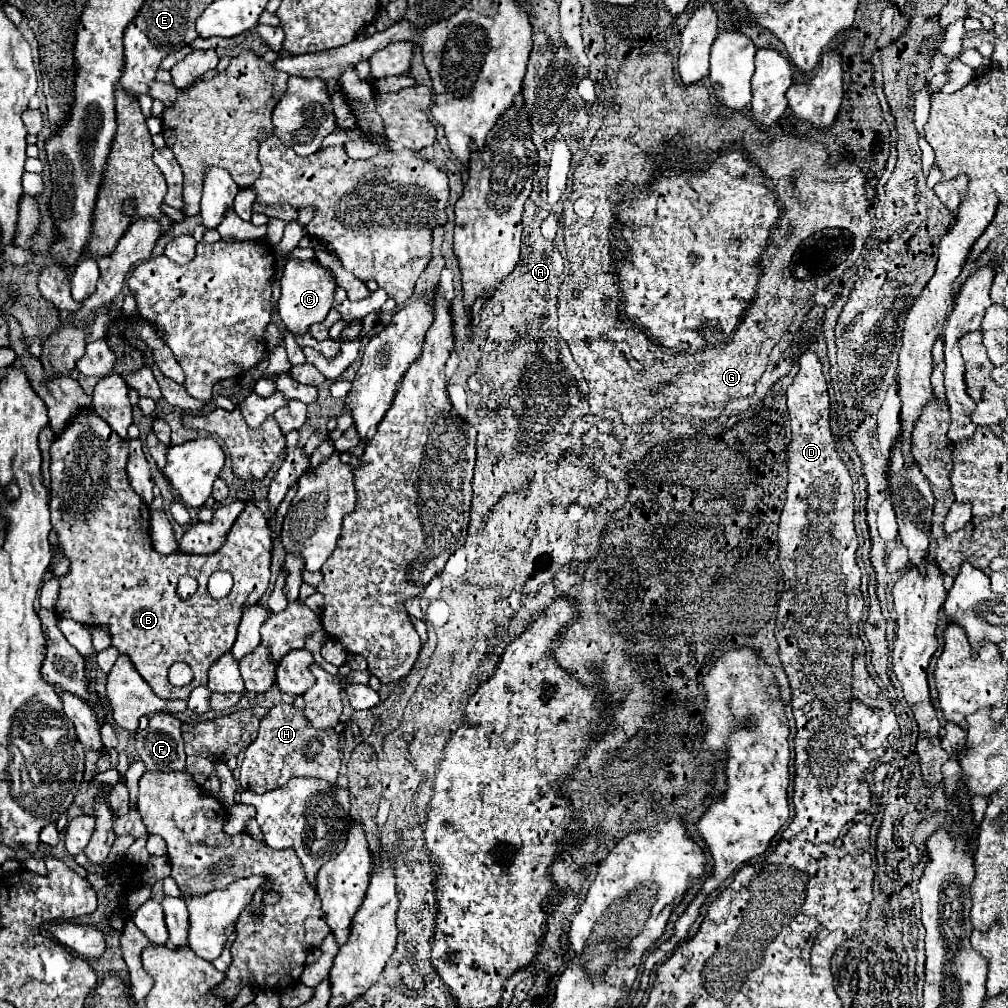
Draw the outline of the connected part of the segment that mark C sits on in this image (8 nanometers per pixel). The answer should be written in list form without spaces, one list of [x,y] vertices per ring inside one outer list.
[[[288,258],[286,266],[284,266],[284,274],[282,274],[282,296],[280,296],[280,304],[278,304],[278,312],[280,312],[280,318],[284,320],[286,328],[290,332],[304,334],[310,324],[322,322],[332,308],[334,288],[336,288],[336,284],[334,284],[332,276],[318,264],[308,262],[308,260],[302,262],[296,258]]]

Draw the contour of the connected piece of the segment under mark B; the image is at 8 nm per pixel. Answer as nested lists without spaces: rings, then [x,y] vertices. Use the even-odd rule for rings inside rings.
[[[86,408],[82,412],[78,412],[70,424],[64,428],[64,432],[60,432],[52,446],[50,446],[50,514],[52,514],[52,528],[54,532],[58,534],[58,548],[56,548],[56,556],[62,558],[66,556],[68,562],[70,562],[70,572],[66,576],[60,576],[58,582],[60,582],[60,596],[56,600],[56,606],[54,606],[54,612],[56,612],[56,618],[64,620],[64,618],[70,618],[70,620],[76,620],[80,624],[86,624],[86,626],[106,626],[110,630],[110,636],[112,636],[112,646],[116,646],[120,650],[120,654],[126,654],[130,658],[130,662],[134,664],[134,668],[138,670],[138,674],[150,684],[150,688],[164,700],[176,700],[176,698],[182,698],[186,700],[188,694],[198,688],[198,686],[206,686],[206,672],[208,668],[218,660],[218,656],[222,656],[224,652],[228,652],[236,640],[236,630],[238,630],[238,624],[240,624],[240,618],[242,614],[252,608],[254,604],[258,604],[258,600],[262,600],[264,592],[268,590],[268,582],[270,582],[270,558],[272,558],[272,538],[270,538],[270,528],[268,528],[268,520],[264,516],[264,512],[254,506],[252,502],[246,504],[246,508],[242,510],[242,514],[236,518],[236,522],[232,524],[230,532],[228,532],[228,538],[226,538],[226,544],[214,552],[214,554],[206,554],[206,556],[196,556],[196,554],[184,554],[184,552],[174,552],[170,556],[162,556],[158,552],[152,550],[152,544],[150,544],[149,536],[149,522],[150,522],[150,508],[136,492],[134,488],[130,488],[130,482],[128,482],[128,476],[126,476],[126,462],[128,462],[128,442],[122,440],[94,410]],[[218,570],[226,570],[232,574],[234,578],[234,586],[232,586],[232,592],[226,596],[226,598],[212,598],[210,592],[208,592],[208,578],[218,572]],[[180,576],[192,576],[198,580],[198,590],[196,594],[190,598],[190,600],[180,600],[176,596],[176,584],[178,584],[178,578]],[[174,662],[186,662],[192,672],[194,672],[194,680],[188,684],[188,686],[182,686],[182,688],[176,688],[168,682],[168,668],[174,664]]]

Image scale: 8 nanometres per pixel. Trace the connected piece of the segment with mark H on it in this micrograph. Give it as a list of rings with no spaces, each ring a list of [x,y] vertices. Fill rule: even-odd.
[[[276,704],[260,720],[258,738],[246,748],[240,766],[240,786],[244,790],[264,794],[284,786],[290,778],[322,778],[328,784],[336,784],[340,770],[340,746],[334,730],[316,730],[306,724],[302,710],[292,704]]]

